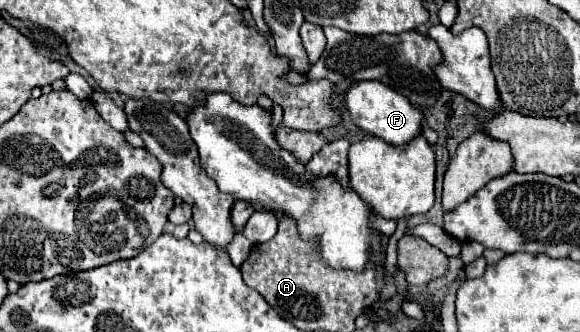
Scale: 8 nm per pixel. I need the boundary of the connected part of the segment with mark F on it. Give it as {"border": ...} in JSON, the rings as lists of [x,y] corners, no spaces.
{"border":[[[358,81],[346,93],[342,93],[342,105],[350,113],[350,119],[362,129],[392,145],[404,145],[422,129],[422,111],[414,107],[404,95],[396,93],[380,81]]]}

